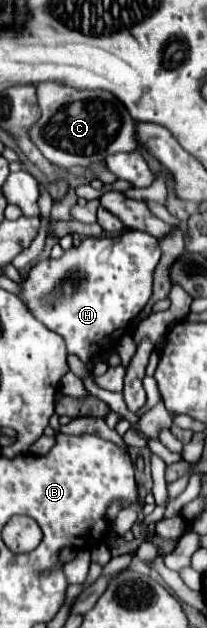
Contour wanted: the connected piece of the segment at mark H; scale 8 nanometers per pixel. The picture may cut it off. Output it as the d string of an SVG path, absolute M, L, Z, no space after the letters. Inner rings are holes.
M127 230L125 234L119 234L119 242L109 242L109 238L85 238L77 248L71 248L63 254L59 260L43 260L35 264L27 276L27 280L21 284L21 300L29 310L33 310L33 316L41 320L49 330L57 332L65 344L67 350L75 356L79 356L83 362L105 356L111 346L119 342L123 332L127 330L129 322L143 310L151 296L151 284L153 284L153 272L159 264L161 248L159 240L153 238L147 232L141 230ZM67 280L75 282L75 292L65 294L63 284Z

